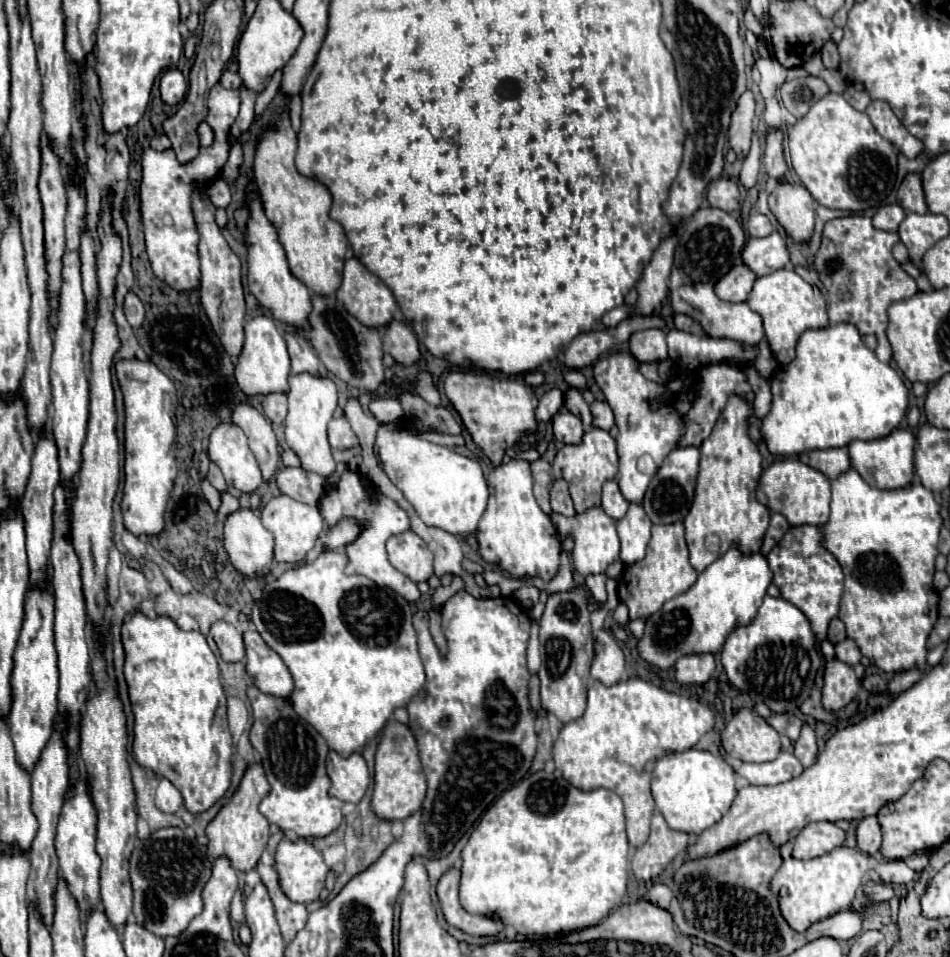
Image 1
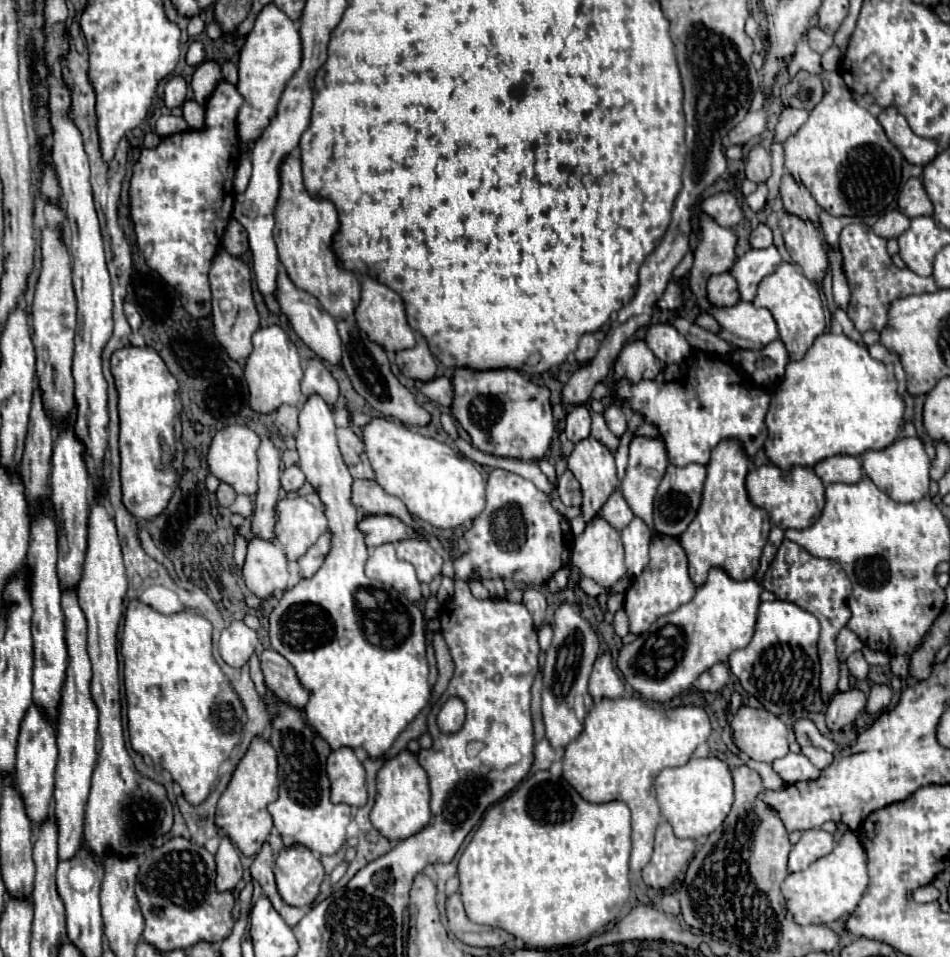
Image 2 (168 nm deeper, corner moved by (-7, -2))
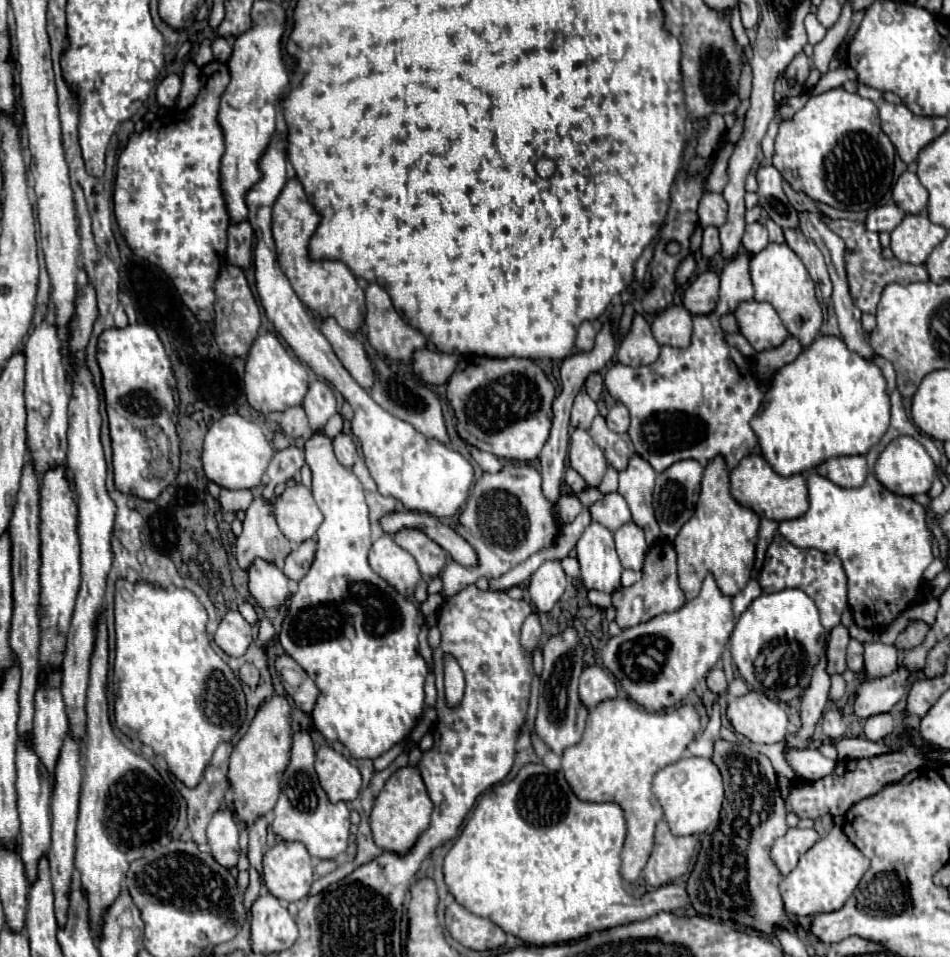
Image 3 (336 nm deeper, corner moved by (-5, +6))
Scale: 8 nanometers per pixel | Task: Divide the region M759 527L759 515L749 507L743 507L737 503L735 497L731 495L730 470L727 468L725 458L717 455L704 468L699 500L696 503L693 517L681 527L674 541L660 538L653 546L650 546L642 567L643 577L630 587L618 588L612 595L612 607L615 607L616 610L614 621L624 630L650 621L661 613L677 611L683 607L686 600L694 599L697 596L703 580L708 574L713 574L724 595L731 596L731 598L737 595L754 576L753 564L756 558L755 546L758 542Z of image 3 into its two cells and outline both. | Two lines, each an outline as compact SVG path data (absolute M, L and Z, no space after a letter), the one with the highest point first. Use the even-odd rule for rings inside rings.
M717 455L704 468L693 517L681 527L672 541L677 552L679 585L685 592L686 600L697 596L708 574L713 574L719 589L731 598L747 586L747 582L754 576L759 527L759 515L737 503L731 495L730 470L725 458Z
M660 538L648 548L642 572L643 577L637 583L620 587L612 595L612 607L616 610L614 621L622 630L650 621L661 613L677 611L686 603L685 592L679 585L677 552L671 541Z

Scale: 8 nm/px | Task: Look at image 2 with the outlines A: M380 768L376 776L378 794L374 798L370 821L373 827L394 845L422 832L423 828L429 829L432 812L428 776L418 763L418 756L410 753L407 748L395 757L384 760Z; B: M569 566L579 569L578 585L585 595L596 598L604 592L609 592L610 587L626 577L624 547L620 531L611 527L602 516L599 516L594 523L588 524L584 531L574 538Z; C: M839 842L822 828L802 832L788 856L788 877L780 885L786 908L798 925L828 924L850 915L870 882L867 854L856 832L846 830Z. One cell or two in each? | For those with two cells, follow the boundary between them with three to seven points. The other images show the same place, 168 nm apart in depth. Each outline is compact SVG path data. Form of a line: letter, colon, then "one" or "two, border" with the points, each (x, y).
A: one
B: two, border (580, 576), (592, 578), (608, 590)
C: two, border (836, 842), (827, 854), (816, 858), (805, 868), (789, 873)

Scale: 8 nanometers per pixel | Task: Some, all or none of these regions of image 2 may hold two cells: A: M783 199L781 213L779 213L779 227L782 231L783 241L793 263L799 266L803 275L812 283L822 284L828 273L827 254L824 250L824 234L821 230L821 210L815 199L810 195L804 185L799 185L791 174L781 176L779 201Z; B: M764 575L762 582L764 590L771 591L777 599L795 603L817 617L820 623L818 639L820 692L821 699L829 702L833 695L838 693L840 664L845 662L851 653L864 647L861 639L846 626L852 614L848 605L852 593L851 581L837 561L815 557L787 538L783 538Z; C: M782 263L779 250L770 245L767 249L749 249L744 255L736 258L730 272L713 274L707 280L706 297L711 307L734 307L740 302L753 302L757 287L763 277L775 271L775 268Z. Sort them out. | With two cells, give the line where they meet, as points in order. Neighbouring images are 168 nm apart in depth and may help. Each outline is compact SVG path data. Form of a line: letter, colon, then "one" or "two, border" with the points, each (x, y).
A: two, border (782, 211), (801, 218), (820, 224)
B: two, border (845, 625), (836, 634), (835, 638), (835, 654), (840, 663)
C: two, border (730, 271), (730, 274), (735, 279), (735, 286), (741, 301)

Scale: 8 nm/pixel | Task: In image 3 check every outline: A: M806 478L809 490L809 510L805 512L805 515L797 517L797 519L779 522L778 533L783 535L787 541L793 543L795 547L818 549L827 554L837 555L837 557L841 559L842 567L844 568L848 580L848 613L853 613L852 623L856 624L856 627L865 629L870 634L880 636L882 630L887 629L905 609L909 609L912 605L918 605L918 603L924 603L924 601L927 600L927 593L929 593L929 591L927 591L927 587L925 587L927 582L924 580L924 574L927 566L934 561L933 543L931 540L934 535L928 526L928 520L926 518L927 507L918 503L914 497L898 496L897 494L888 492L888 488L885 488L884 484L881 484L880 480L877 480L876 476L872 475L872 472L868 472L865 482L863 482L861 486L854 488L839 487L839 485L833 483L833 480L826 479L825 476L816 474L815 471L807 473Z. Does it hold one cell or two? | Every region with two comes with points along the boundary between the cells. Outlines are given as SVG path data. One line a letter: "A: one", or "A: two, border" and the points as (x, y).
A: one

